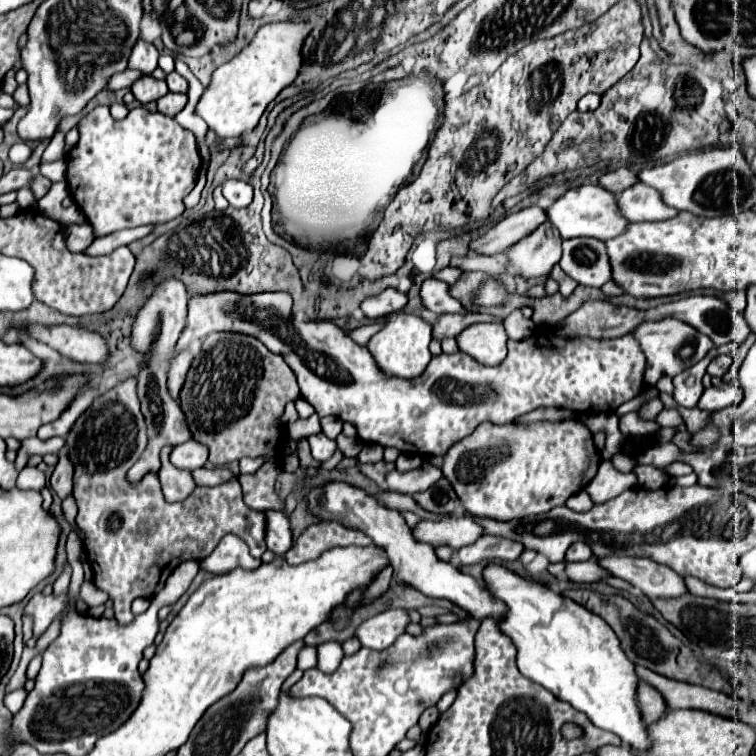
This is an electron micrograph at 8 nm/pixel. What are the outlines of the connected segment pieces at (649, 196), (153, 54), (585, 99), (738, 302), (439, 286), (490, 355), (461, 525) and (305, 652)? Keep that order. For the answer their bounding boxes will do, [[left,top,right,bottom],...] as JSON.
[[619,183,679,223],[129,39,159,75],[579,93,601,111],[717,291,745,313],[421,279,469,315],[455,323,507,365],[411,513,483,549],[297,647,315,671]]

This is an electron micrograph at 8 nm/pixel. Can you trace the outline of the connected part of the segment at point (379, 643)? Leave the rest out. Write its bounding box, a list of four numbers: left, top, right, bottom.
[355,609,409,651]

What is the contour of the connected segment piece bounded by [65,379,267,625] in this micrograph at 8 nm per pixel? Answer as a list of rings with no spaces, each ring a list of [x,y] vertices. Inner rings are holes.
[[[127,379],[119,383],[117,387],[109,389],[101,397],[93,401],[93,405],[75,421],[73,429],[67,435],[67,453],[69,459],[75,465],[75,499],[79,507],[77,525],[85,531],[85,549],[89,563],[93,567],[93,583],[97,589],[105,591],[109,599],[113,601],[115,619],[121,625],[127,625],[134,619],[131,612],[133,599],[155,597],[167,577],[173,573],[173,569],[181,561],[201,561],[207,557],[223,535],[235,533],[241,537],[255,559],[261,559],[265,547],[265,515],[261,511],[253,511],[243,503],[241,497],[241,485],[237,477],[233,481],[227,481],[227,485],[217,487],[197,487],[185,501],[169,503],[165,501],[161,493],[161,483],[157,473],[147,473],[137,485],[129,485],[127,471],[133,467],[133,463],[141,457],[141,453],[147,447],[147,429],[145,429],[145,417],[139,407],[137,397],[137,381]]]

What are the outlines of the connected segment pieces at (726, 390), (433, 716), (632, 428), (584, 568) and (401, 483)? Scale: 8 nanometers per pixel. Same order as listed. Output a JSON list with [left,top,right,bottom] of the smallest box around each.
[[697,381,741,411],[417,707,439,731],[619,413,659,435],[567,557,611,583],[387,465,441,493]]

